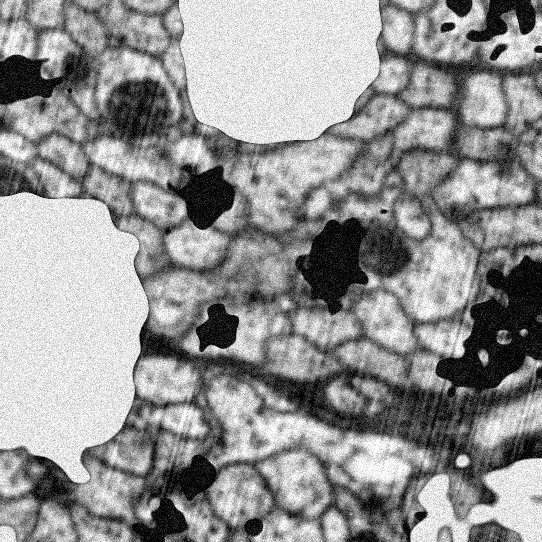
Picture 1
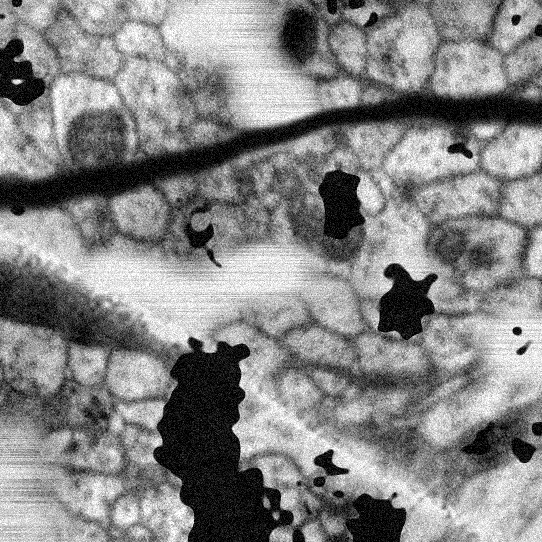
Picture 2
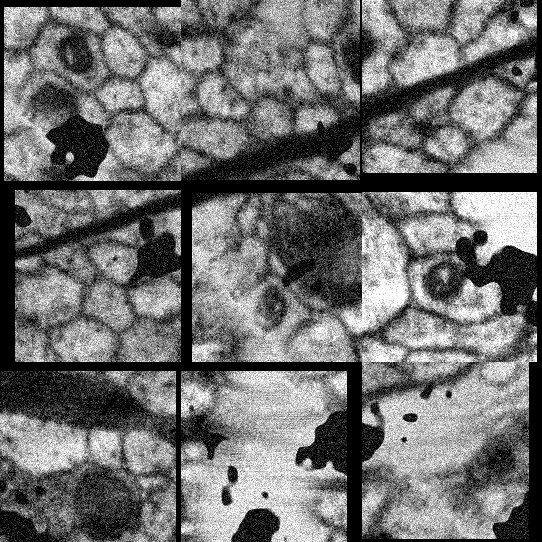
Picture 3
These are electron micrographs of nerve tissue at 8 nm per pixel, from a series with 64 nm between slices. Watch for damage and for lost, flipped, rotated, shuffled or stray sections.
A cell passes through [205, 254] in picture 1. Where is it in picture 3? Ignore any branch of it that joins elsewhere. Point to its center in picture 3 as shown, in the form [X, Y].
[161, 299]

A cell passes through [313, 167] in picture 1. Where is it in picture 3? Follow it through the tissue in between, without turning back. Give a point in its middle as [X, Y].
[207, 215]

